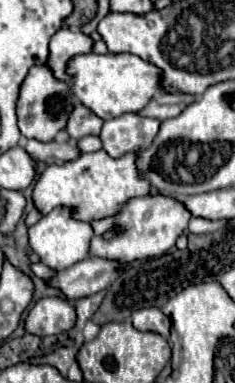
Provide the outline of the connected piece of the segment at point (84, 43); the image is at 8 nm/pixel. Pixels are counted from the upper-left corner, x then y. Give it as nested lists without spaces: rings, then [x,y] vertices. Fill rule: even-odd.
[[[59,29],[49,43],[49,57],[47,57],[47,67],[51,71],[51,75],[59,81],[67,81],[67,73],[65,73],[65,65],[67,59],[71,59],[73,55],[81,55],[81,53],[91,53],[93,41],[91,37],[83,35],[81,31],[69,31],[69,29]]]

